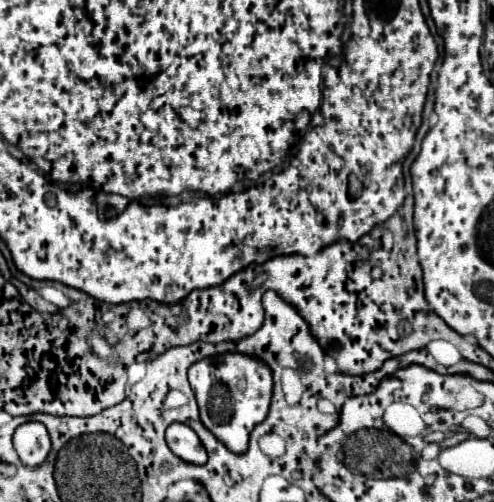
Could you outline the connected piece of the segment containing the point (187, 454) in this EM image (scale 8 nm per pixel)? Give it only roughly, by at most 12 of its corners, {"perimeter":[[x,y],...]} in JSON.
{"perimeter":[[170,424],[166,442],[184,462],[206,464],[206,450],[196,432]]}

